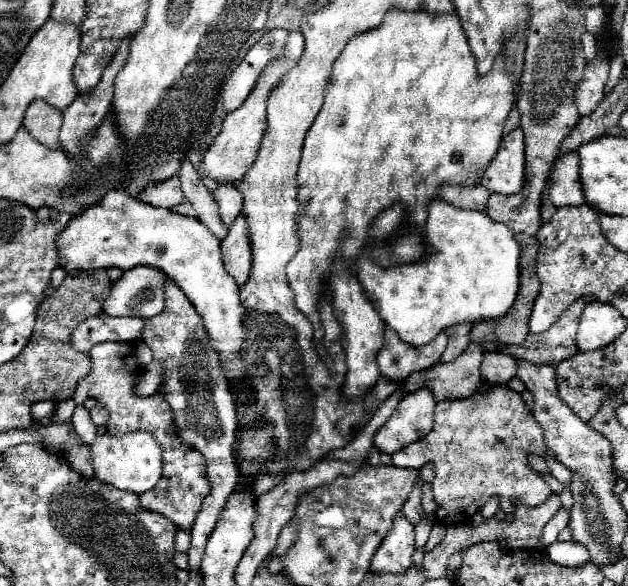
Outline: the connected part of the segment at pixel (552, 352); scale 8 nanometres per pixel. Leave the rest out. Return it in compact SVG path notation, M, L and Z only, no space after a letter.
M577 299L547 331L539 335L529 333L525 343L521 343L519 347L503 347L503 353L517 359L527 359L537 365L557 367L559 361L569 359L579 351L575 347L575 333L583 307L585 301Z

